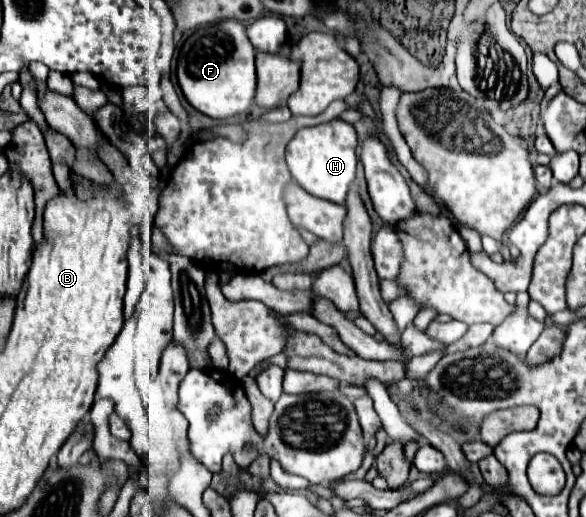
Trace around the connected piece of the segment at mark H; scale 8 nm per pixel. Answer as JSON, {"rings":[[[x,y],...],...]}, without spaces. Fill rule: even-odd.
{"rings":[[[332,119],[316,127],[302,127],[296,131],[286,147],[286,165],[296,183],[310,195],[344,203],[356,179],[356,145],[358,141],[354,127],[342,119]]]}

